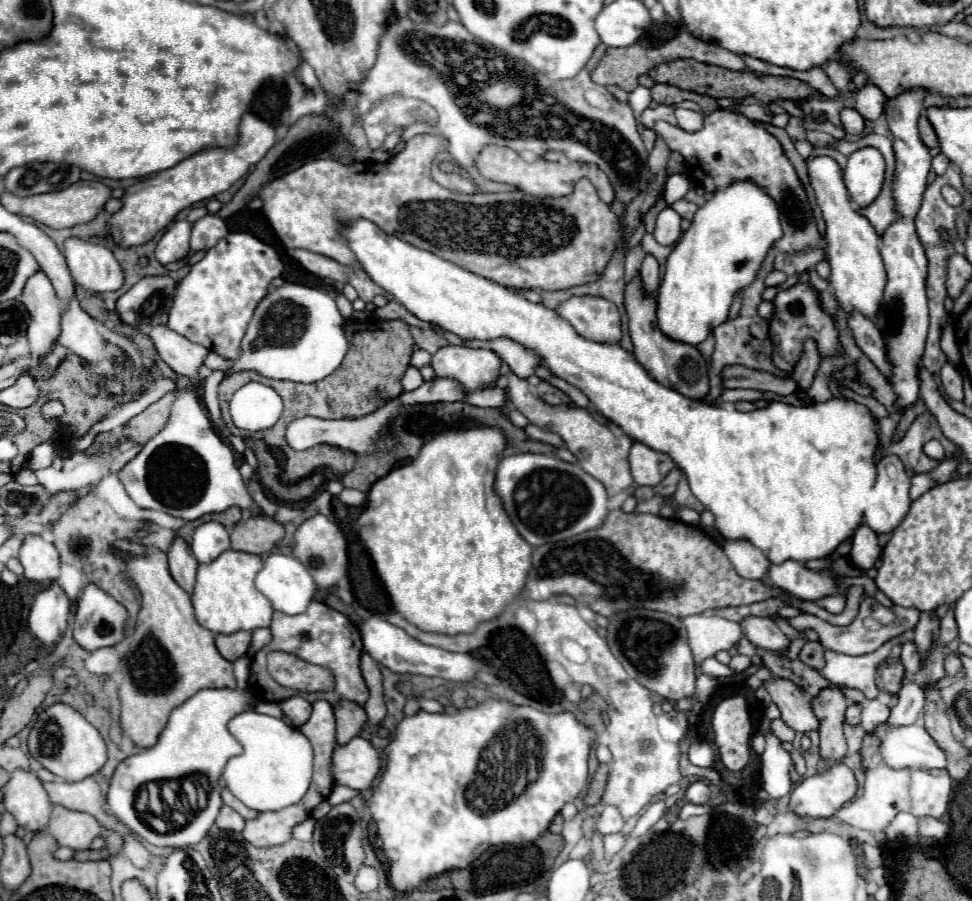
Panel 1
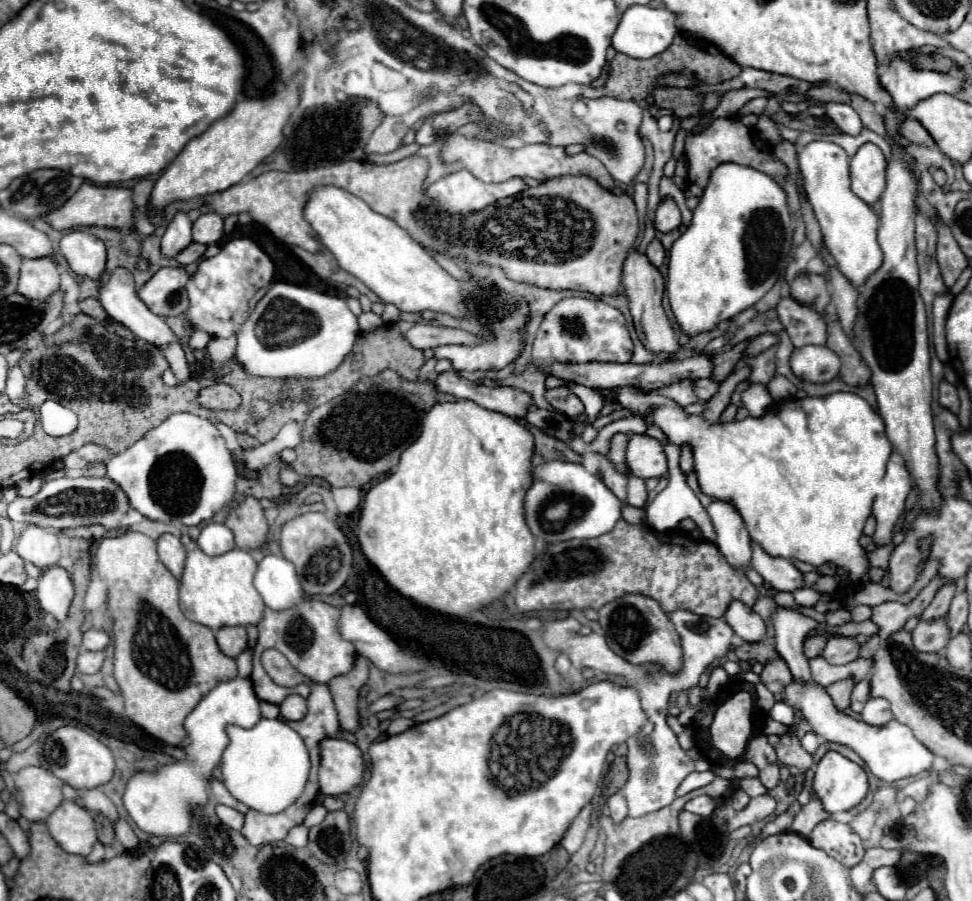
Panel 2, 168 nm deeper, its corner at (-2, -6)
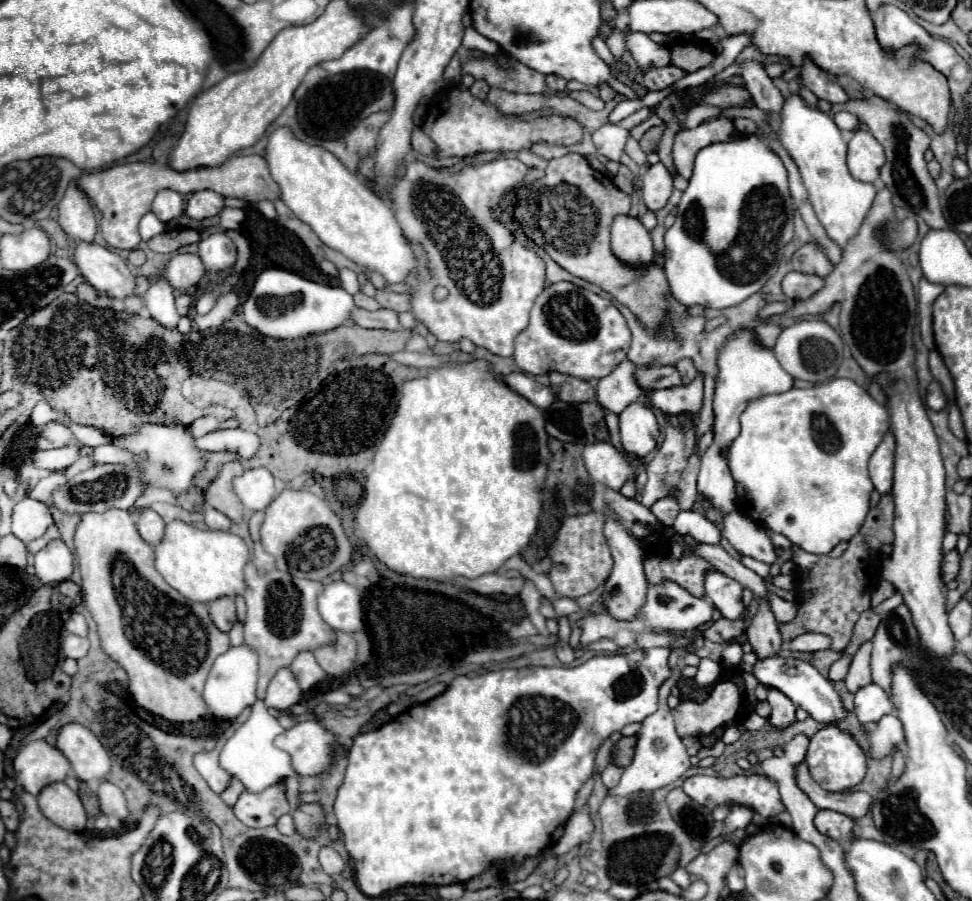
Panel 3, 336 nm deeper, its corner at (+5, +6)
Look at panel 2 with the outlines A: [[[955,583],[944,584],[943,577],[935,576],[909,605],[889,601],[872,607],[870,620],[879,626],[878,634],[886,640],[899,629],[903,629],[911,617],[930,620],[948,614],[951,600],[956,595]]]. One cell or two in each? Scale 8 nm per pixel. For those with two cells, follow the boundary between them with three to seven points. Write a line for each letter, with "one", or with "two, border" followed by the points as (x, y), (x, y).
A: two, border (944, 584), (933, 595), (930, 602), (920, 613), (920, 617)

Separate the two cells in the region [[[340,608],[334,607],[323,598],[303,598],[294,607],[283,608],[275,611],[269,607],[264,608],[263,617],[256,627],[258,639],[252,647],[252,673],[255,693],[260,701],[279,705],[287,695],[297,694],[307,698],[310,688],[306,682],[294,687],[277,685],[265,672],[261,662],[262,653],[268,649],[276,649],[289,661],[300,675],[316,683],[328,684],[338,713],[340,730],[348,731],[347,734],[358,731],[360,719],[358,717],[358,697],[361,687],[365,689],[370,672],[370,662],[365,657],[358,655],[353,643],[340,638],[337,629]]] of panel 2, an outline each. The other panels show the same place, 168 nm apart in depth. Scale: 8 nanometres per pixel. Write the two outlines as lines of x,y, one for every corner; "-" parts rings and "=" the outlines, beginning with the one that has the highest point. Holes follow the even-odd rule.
303,598
294,607
283,608
275,611
269,607
264,608
263,617
256,627
258,639
252,647
252,673
255,693
260,701
279,705
287,695
297,694
307,698
310,688
306,682
294,685
294,687
282,687
277,685
265,672
261,662
262,653
268,649
276,649
289,661
300,675
316,683
329,684
331,678
348,673
358,653
353,643
340,638
337,629
340,608
334,607
323,598
=
361,655
356,656
352,668
345,675
331,678
328,684
338,713
340,730
347,734
358,731
360,719
358,717
358,697
361,687
365,689
370,672
370,662

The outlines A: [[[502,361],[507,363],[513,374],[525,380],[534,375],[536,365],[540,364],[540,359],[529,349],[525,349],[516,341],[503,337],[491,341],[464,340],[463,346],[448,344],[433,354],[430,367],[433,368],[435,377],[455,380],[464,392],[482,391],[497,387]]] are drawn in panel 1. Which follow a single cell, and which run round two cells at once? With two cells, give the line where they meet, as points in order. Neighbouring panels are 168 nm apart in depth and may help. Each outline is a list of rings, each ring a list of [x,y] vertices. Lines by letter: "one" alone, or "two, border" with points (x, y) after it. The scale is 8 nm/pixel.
A: two, border (463, 345), (490, 349), (502, 360)

